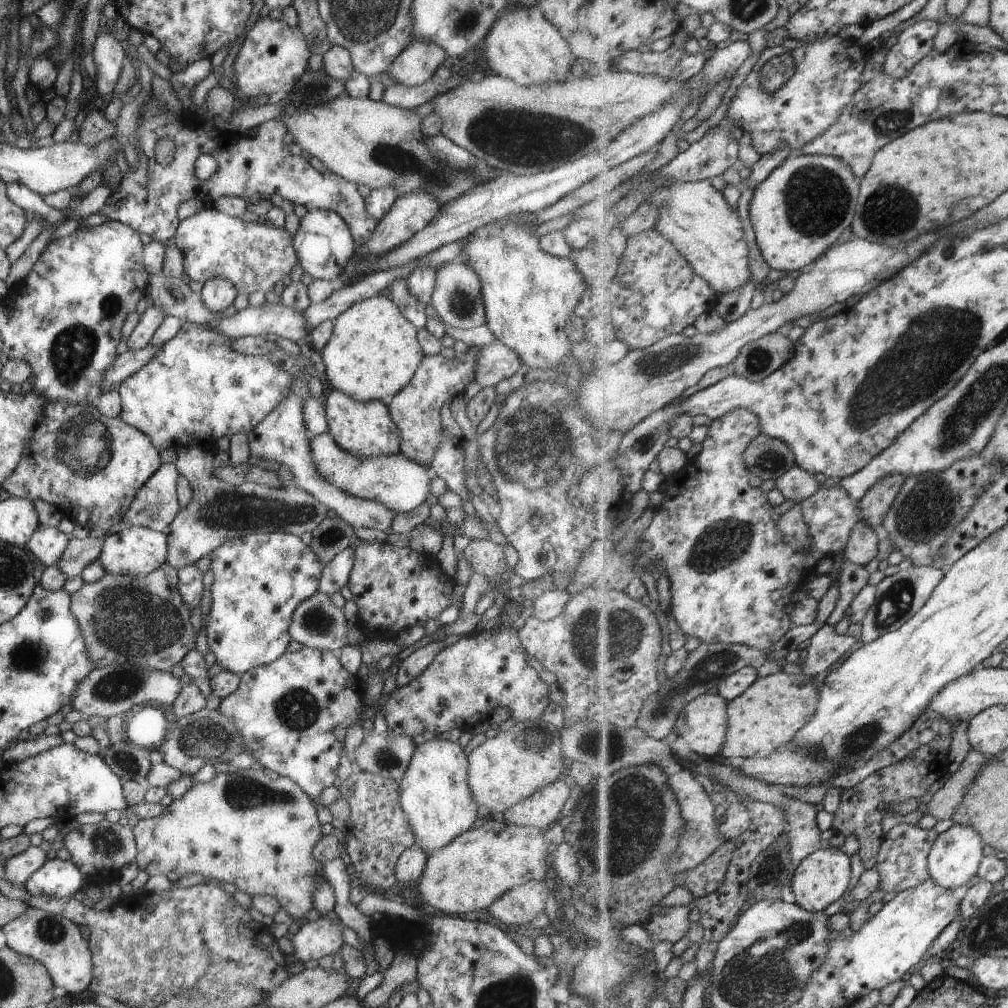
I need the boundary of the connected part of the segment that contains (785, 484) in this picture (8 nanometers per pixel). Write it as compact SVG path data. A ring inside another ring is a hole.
M795 466L776 480L776 488L785 499L800 503L817 494L821 486L816 475L807 472L804 468Z

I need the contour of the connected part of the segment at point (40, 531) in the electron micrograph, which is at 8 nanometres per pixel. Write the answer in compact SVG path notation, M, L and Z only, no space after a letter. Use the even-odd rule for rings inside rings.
M38 524L27 540L26 546L34 558L48 567L57 562L67 541L67 536L61 533L57 527Z

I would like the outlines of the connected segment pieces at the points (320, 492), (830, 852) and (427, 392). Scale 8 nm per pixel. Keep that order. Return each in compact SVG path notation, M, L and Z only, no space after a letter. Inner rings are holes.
M292 378L288 386L288 395L279 401L263 420L253 427L247 435L249 456L258 456L265 463L276 466L285 464L293 476L295 486L313 495L328 510L333 510L336 516L344 520L349 526L356 528L376 528L387 534L391 526L391 520L397 515L381 503L368 501L348 495L342 490L329 484L317 471L309 454L309 434L304 425L302 415L303 399L309 395L307 390L307 378Z
M829 846L819 849L801 861L793 872L790 887L795 896L795 902L809 912L824 911L839 898L845 898L851 884L851 857L841 849Z
M473 345L467 351L455 353L452 358L436 355L424 355L417 365L411 380L389 398L386 403L391 420L399 429L401 442L400 451L411 460L430 468L437 445L439 444L442 426L440 423L440 408L447 399L462 393L465 386L474 376L474 364L478 346Z

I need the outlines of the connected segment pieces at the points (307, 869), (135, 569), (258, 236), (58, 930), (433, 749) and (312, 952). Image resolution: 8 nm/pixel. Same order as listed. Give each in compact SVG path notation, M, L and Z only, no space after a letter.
M257 766L250 769L239 769L232 773L215 773L213 778L208 782L193 782L182 796L173 799L168 806L163 807L159 816L139 819L137 824L132 826L137 849L134 861L138 866L138 870L145 872L149 877L154 874L166 876L171 871L177 873L179 878L189 873L195 873L201 874L205 878L215 878L215 880L223 880L223 882L235 884L239 891L246 892L251 897L255 895L274 896L278 900L280 908L287 912L287 914L290 914L293 919L303 919L304 914L313 908L311 903L313 885L319 883L321 880L326 881L321 872L323 863L314 859L312 855L313 845L318 842L318 838L320 837L319 826L320 824L315 814L315 802L290 778L279 776L265 767L258 768Z
M137 525L121 528L115 533L107 533L97 557L105 573L126 577L145 576L166 562L166 535Z
M210 204L197 213L179 221L174 235L175 246L182 254L182 265L185 279L197 280L203 284L208 278L218 276L230 280L239 293L251 294L261 290L264 294L272 290L273 284L282 280L297 262L296 250L292 247L292 238L285 229L273 227L264 220L248 223L240 217L232 217L216 210Z
M27 907L24 913L1 927L6 945L19 954L41 963L54 986L64 988L67 994L83 992L91 980L92 960L88 942L83 939L79 927L61 915Z
M427 737L424 743L415 747L413 756L409 759L408 769L398 780L399 806L406 814L407 824L413 833L413 845L419 847L427 857L479 823L481 808L474 803L466 778L467 759L457 742Z
M319 915L314 921L305 921L291 940L293 952L289 957L293 961L305 961L331 955L343 944L341 922L333 922L325 915Z

